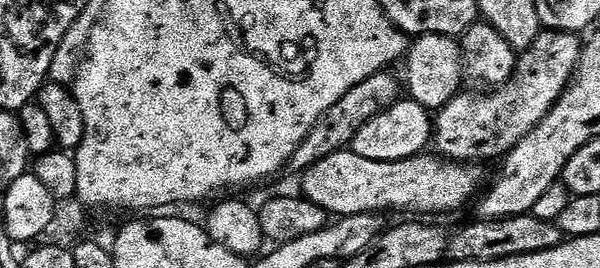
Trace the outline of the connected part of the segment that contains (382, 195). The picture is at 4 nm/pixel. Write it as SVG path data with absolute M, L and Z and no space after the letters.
M352 151L336 152L318 159L301 174L301 192L306 200L335 218L361 213L382 215L385 209L411 209L414 215L454 213L479 196L482 180L486 177L481 164L447 160L438 155L426 156L409 157L403 161L377 161L360 159L360 155Z

